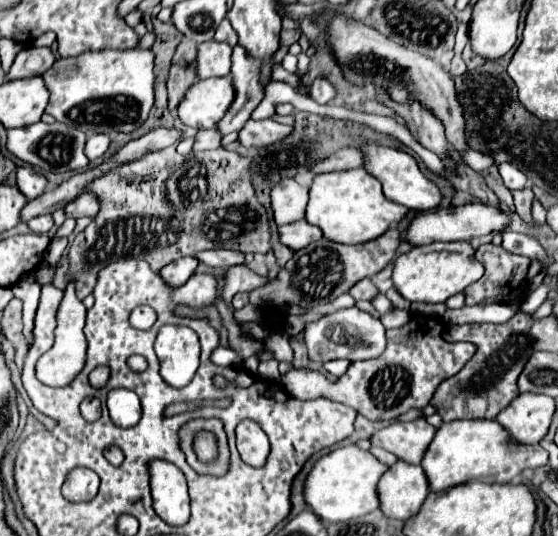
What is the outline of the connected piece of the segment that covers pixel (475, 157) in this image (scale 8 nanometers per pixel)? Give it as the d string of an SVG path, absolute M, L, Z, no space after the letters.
M450 149L450 155L452 155L454 161L458 161L458 163L466 159L466 163L468 163L474 171L478 171L478 173L482 173L482 171L486 171L488 167L494 165L494 157L492 157L492 155L482 153L482 151L474 151L474 149L470 149L470 153L456 153L454 149Z

